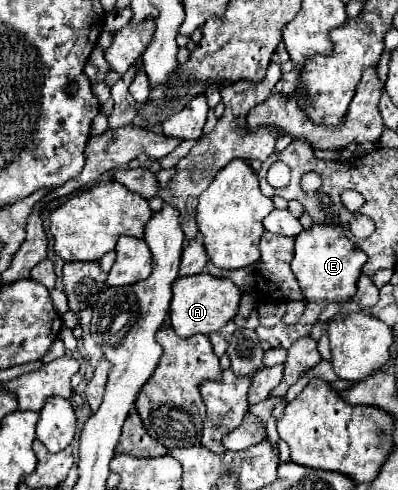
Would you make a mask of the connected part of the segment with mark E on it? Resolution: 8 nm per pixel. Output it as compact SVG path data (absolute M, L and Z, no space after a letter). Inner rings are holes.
M315 224L311 230L303 230L295 238L295 258L291 268L307 302L347 302L357 292L357 280L365 260L367 256L363 256L363 252L359 252L359 248L355 248L347 236L343 236L343 228Z

